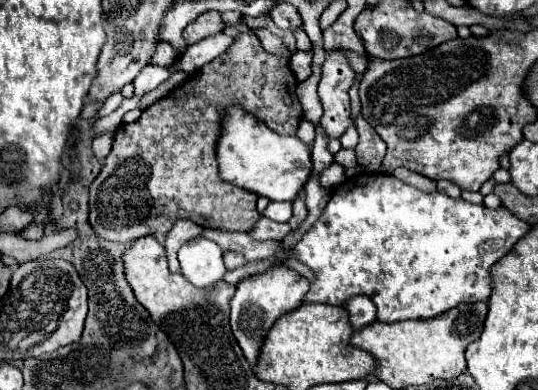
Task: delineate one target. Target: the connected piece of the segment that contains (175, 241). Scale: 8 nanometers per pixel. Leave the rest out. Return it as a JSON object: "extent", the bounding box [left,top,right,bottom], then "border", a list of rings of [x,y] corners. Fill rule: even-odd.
{"extent":[165,219,201,273],"border":[[[181,219],[173,225],[173,229],[169,231],[167,239],[165,239],[165,251],[167,251],[167,259],[169,259],[169,271],[177,273],[179,271],[179,261],[177,261],[177,251],[183,243],[187,243],[193,237],[201,235],[201,227],[195,225],[193,221]]]}

